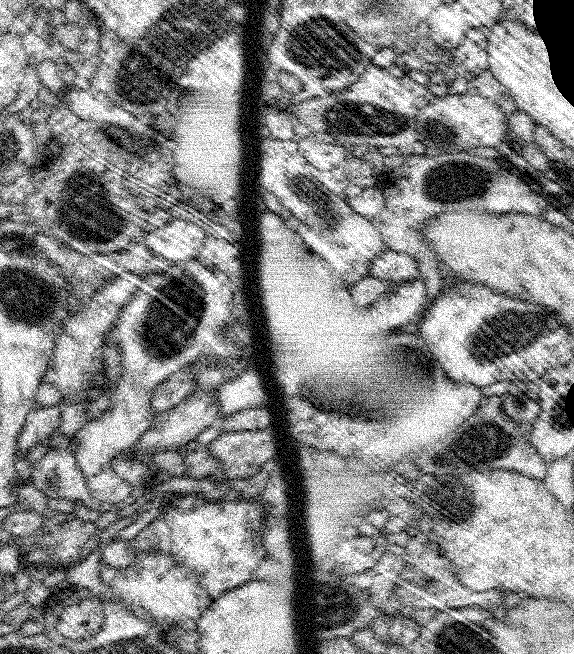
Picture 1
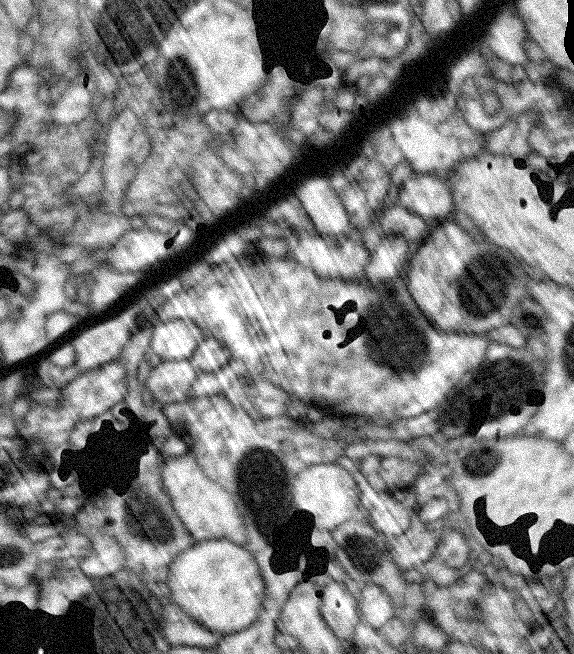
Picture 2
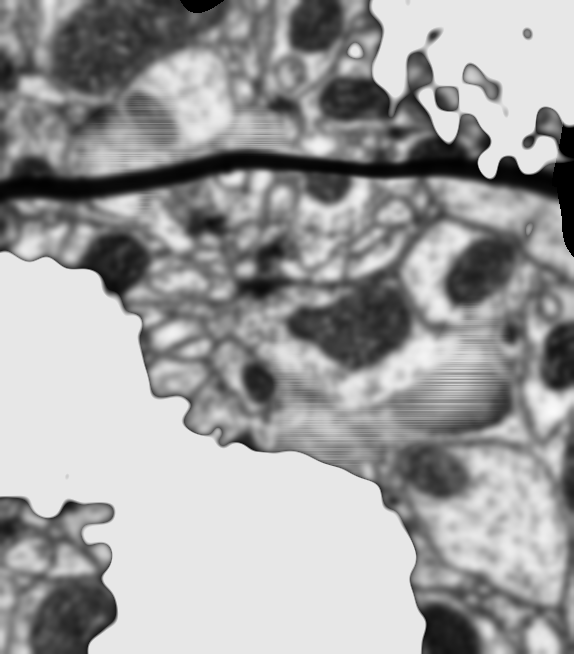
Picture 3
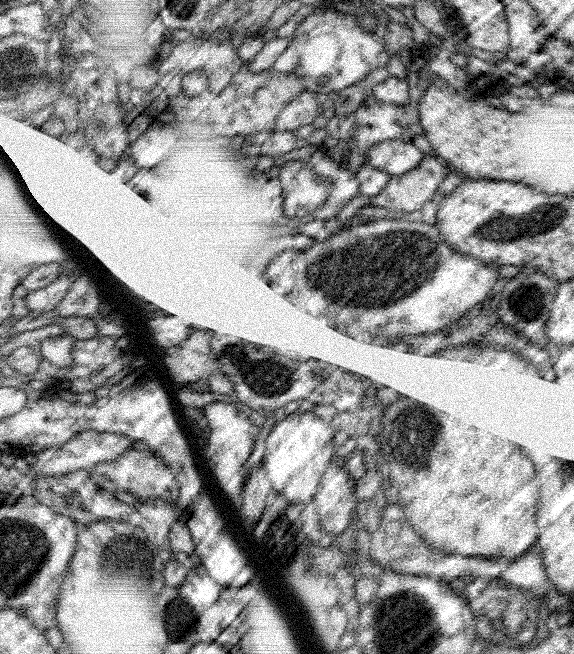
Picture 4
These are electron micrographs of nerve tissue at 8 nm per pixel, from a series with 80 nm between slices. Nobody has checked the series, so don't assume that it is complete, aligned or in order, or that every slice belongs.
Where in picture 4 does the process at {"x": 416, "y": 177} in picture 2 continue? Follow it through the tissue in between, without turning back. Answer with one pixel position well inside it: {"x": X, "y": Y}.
{"x": 394, "y": 157}

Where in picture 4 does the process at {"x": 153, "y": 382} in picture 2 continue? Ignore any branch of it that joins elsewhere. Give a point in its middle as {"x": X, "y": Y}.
{"x": 189, "y": 363}

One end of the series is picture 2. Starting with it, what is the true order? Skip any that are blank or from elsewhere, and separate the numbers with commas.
2, 3, 1, 4

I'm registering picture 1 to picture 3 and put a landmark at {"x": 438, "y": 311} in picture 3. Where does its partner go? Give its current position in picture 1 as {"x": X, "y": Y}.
{"x": 458, "y": 371}

